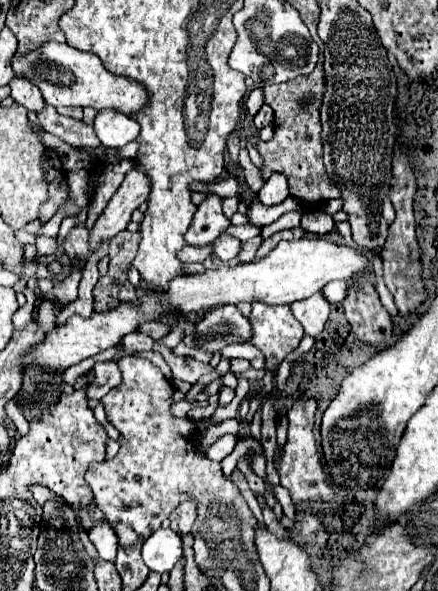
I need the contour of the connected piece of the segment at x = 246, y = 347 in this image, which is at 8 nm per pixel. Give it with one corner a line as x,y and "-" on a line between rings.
246,342
246,344
228,344
222,350
222,356
246,358
246,360
250,360
252,368
264,368
264,356
260,356
260,350
256,346
252,346
250,342

